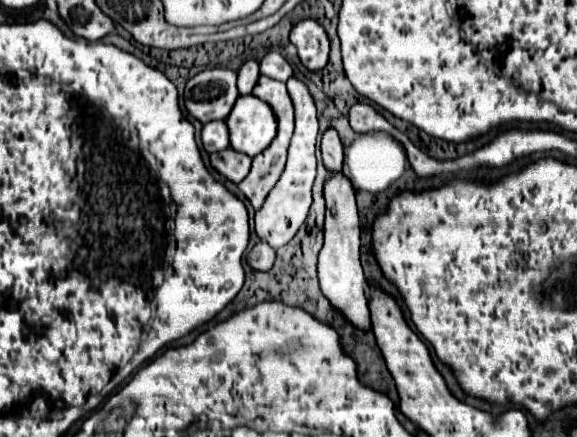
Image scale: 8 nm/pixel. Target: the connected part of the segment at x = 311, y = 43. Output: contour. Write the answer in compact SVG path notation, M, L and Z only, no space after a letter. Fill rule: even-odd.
M305 19L297 23L291 31L291 43L297 47L297 55L309 71L319 71L327 65L329 39L325 29L317 21Z

